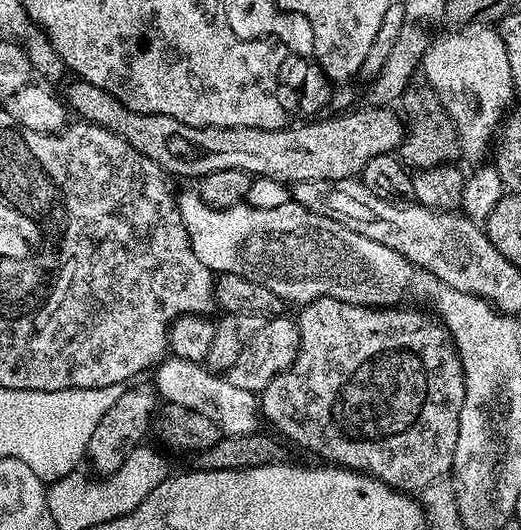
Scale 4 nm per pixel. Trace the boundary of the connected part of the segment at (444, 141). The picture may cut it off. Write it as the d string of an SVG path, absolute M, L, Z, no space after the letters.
M428 83L417 84L410 84L399 98L399 106L401 105L402 109L400 112L407 126L399 146L399 156L413 171L456 162L461 157L461 144L451 115L447 113L443 103L439 103L439 95L435 95Z

